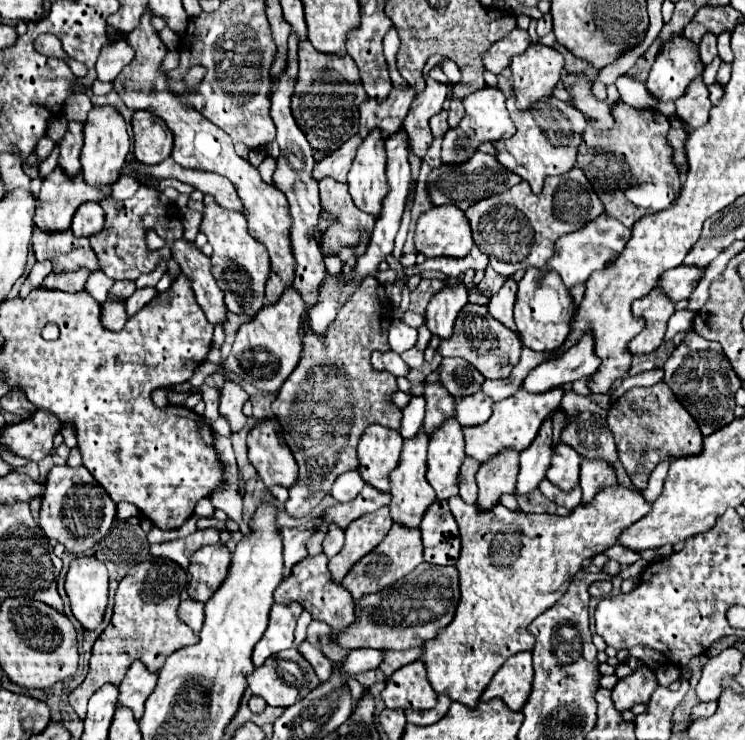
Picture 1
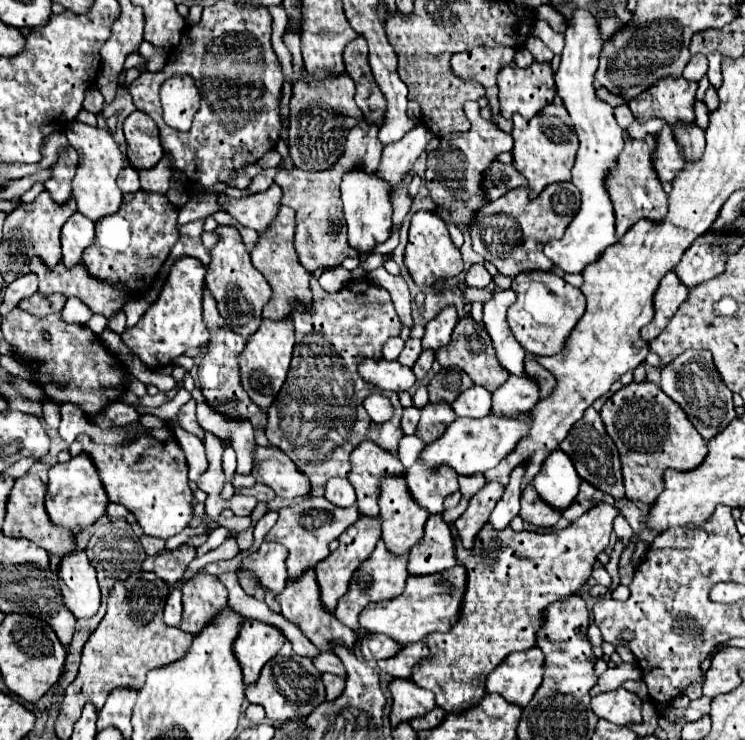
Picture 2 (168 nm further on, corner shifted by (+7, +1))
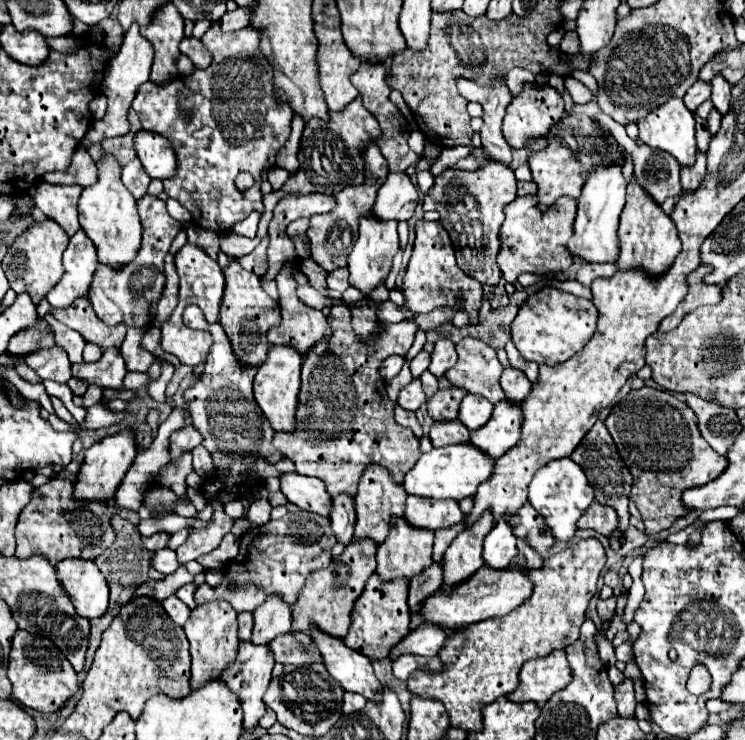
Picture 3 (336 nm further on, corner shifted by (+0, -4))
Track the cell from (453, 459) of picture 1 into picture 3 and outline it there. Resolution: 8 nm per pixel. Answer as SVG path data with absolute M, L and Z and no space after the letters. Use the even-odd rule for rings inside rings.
M407 497L407 509L405 519L413 527L425 527L425 529L439 529L439 527L451 527L459 523L465 515L459 509L459 503L455 499L419 499Z

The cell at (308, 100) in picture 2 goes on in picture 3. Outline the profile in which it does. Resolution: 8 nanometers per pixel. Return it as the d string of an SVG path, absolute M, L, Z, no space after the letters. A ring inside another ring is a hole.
M355 97L343 111L329 111L329 119L309 119L305 123L301 145L299 145L299 171L295 177L303 181L303 171L309 177L311 193L333 195L347 185L359 185L363 181L363 161L361 159L343 159L343 155L361 155L369 141L379 139L379 123L363 107L361 99Z

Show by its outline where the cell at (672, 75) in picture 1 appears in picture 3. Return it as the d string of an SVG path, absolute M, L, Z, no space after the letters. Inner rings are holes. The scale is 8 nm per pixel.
M669 99L667 103L663 103L663 107L651 109L649 115L645 119L639 119L637 125L639 125L639 139L643 139L643 143L671 153L681 165L693 165L695 163L695 153L697 153L695 113L685 107L683 99Z

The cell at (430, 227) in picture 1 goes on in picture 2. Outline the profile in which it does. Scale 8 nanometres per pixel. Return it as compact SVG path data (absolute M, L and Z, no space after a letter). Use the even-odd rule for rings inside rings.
M418 210L412 216L410 240L408 240L408 246L406 246L404 262L406 262L406 268L408 268L408 272L412 276L412 280L420 288L432 286L440 276L458 276L464 270L464 266L462 266L462 254L454 246L454 242L450 240L446 224L442 222L440 216L432 214L430 210Z

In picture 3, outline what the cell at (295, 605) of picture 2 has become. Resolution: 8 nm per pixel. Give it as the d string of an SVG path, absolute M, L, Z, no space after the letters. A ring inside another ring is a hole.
M311 627L311 639L319 647L329 675L337 679L343 689L361 693L365 699L381 701L383 689L373 673L371 659L347 647L343 639L335 639L333 635L319 631L319 627Z

